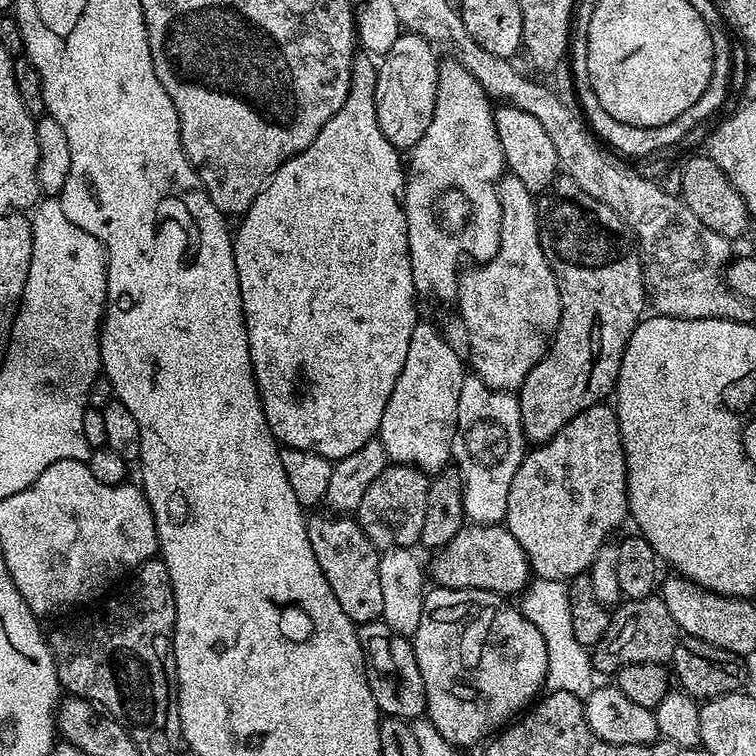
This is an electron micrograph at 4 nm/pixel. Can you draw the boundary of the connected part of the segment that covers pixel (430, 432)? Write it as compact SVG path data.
M417 323L414 334L410 334L410 350L402 374L398 374L398 382L394 382L394 394L390 394L386 410L382 410L378 439L389 461L418 468L427 474L439 474L449 467L458 422L458 394L462 394L465 375L465 361L447 345L441 329L437 325Z

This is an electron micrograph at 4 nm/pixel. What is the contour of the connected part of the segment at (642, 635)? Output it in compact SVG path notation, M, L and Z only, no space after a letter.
M653 594L641 600L625 599L611 613L608 621L606 634L600 639L599 647L612 648L616 656L608 656L604 664L609 670L620 667L622 661L641 664L642 662L654 662L655 664L667 665L672 659L676 642L678 639L678 629L674 618L670 618L670 610L666 610L663 600L659 595Z

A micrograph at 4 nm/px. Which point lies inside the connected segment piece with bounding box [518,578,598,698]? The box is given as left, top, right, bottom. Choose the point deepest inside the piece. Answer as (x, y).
(546, 603)

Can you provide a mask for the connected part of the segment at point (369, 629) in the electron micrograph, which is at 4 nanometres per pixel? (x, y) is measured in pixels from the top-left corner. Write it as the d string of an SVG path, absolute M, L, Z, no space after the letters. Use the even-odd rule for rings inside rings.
M383 619L366 622L357 627L358 642L364 655L364 673L368 676L370 694L385 717L397 716L399 720L421 719L426 712L426 690L422 682L422 670L418 670L418 658L407 636L390 630Z

